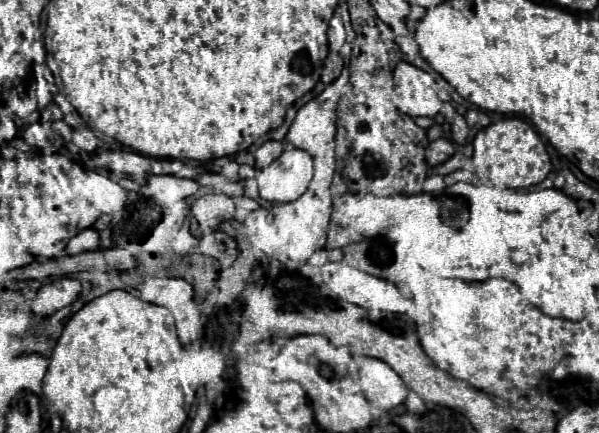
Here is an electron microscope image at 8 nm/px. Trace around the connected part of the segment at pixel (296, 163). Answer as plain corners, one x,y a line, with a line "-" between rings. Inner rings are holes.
290,148
270,166
256,172
258,192
268,202
292,202
308,190
312,172
310,154

